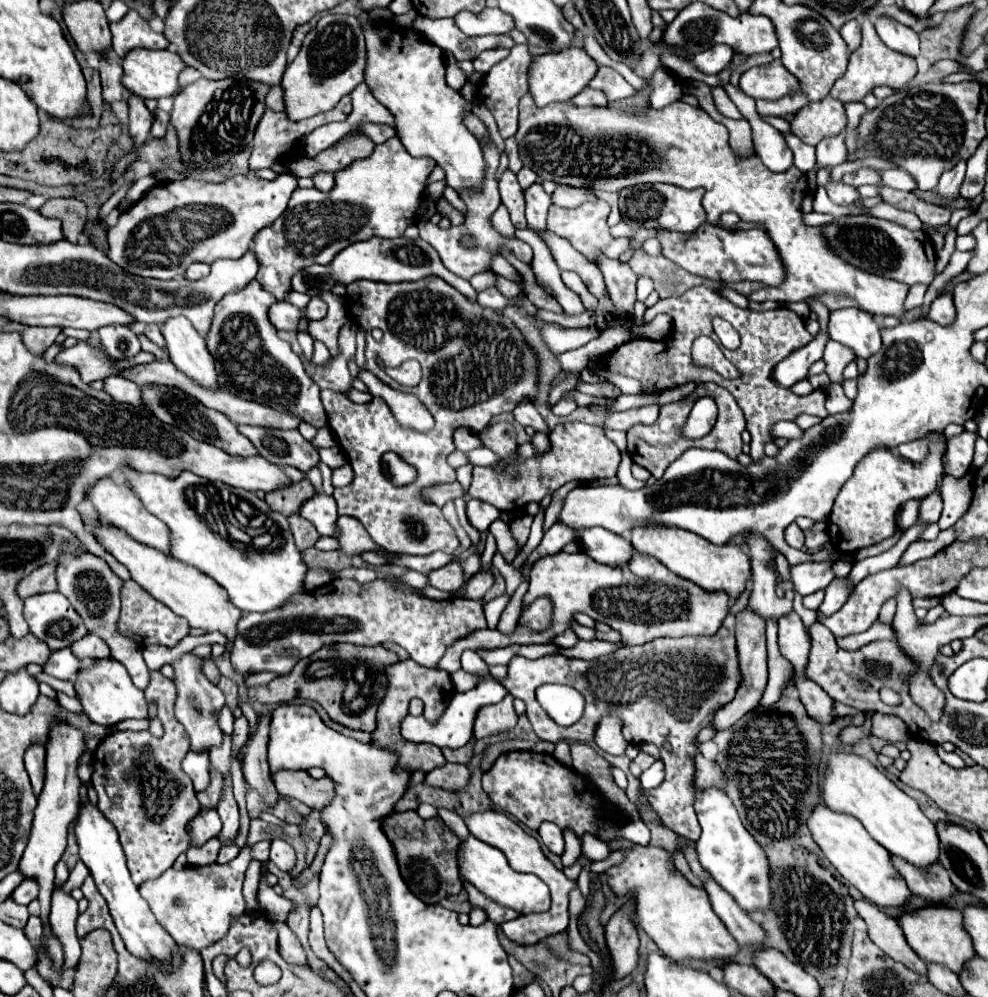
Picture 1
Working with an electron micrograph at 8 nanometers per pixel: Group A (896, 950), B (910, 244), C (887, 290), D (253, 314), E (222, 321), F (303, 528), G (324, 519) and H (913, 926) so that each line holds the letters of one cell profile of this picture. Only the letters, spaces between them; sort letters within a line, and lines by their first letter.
A
B
C
D E
F
G
H

